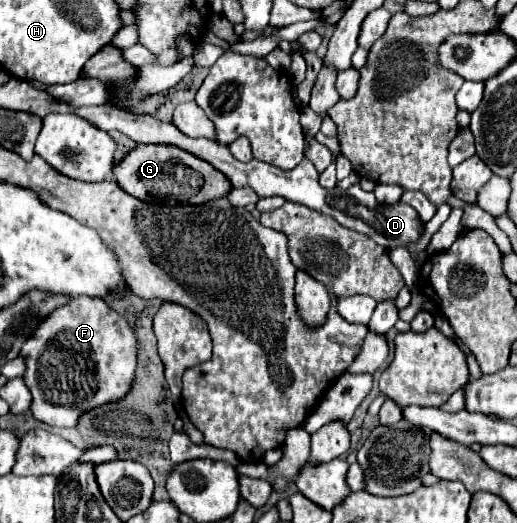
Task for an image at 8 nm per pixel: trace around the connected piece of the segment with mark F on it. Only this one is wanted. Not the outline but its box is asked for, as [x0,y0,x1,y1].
[18,296,138,428]

